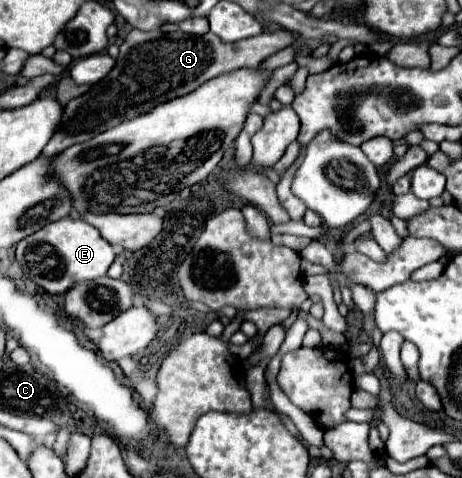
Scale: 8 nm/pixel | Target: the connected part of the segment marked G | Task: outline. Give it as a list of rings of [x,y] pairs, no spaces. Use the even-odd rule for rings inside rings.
[[[132,29],[120,45],[120,55],[108,77],[98,81],[86,95],[76,97],[66,105],[62,125],[40,157],[58,155],[70,145],[88,141],[108,127],[120,125],[124,121],[124,111],[126,119],[134,119],[140,113],[148,113],[158,103],[186,95],[198,89],[204,81],[210,81],[222,73],[230,73],[242,67],[258,67],[266,57],[290,47],[296,37],[298,33],[294,31],[278,29],[242,39],[238,43],[224,43],[214,33],[196,37],[182,31],[174,31],[174,35],[170,35],[162,33],[160,29]]]

